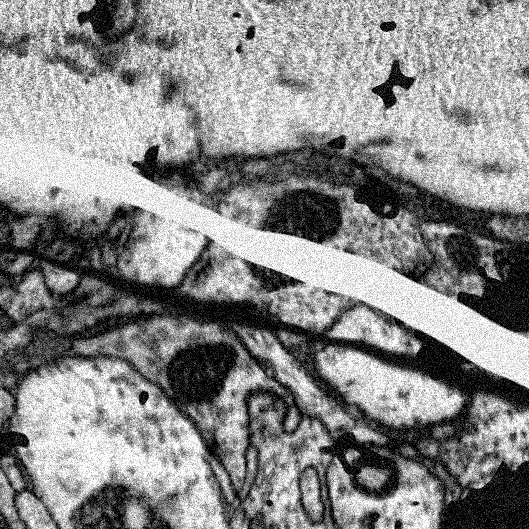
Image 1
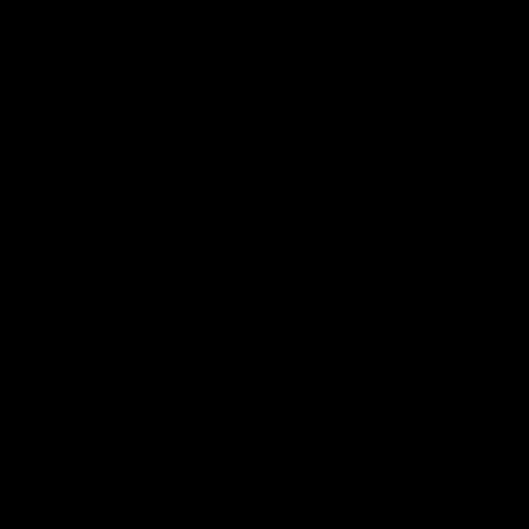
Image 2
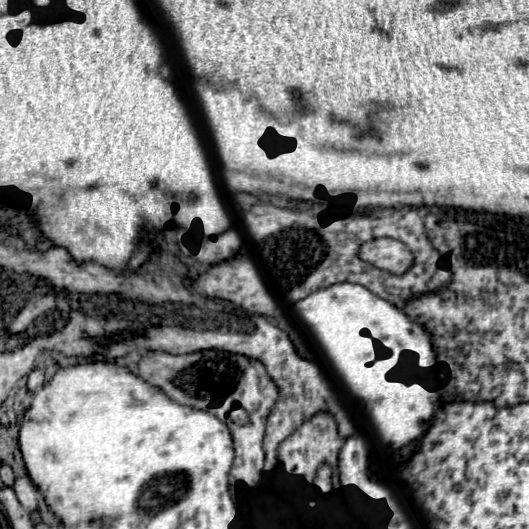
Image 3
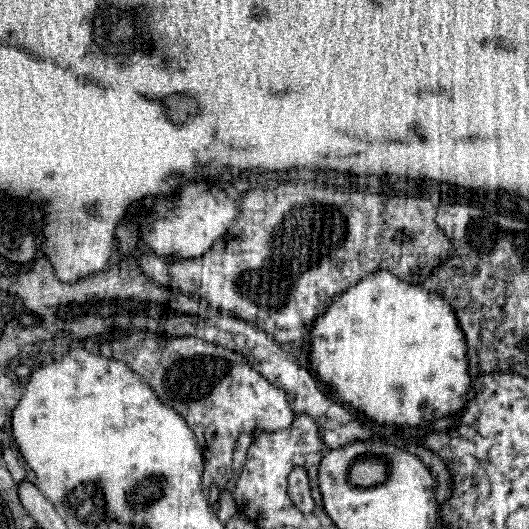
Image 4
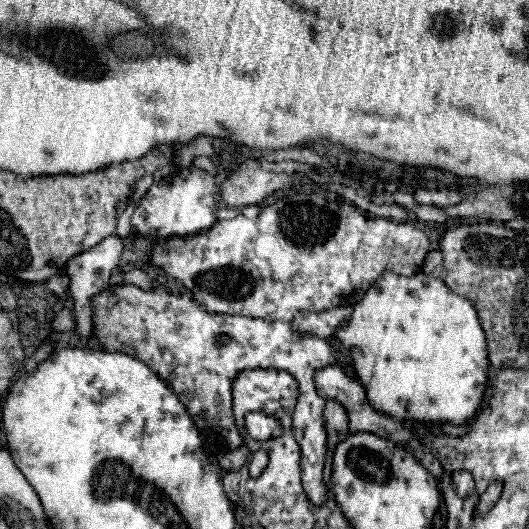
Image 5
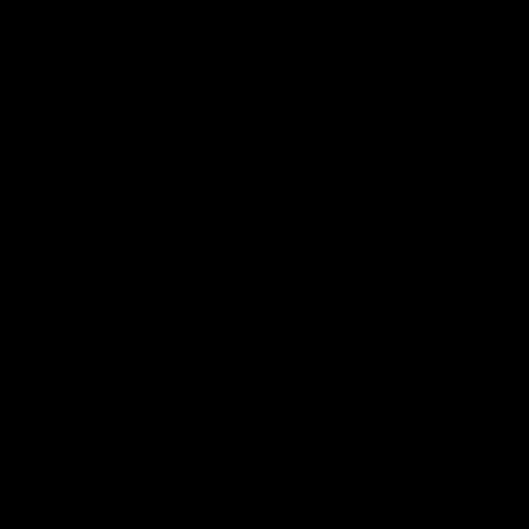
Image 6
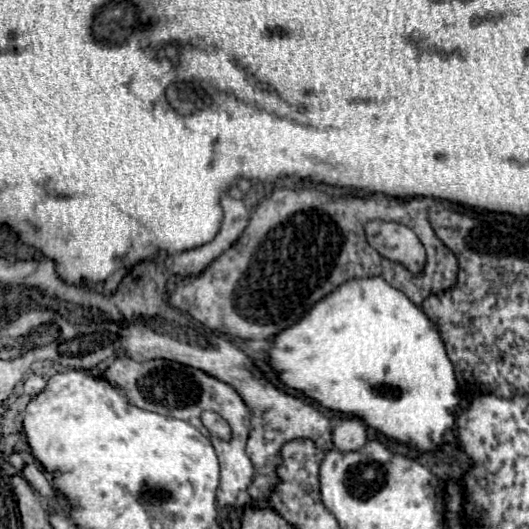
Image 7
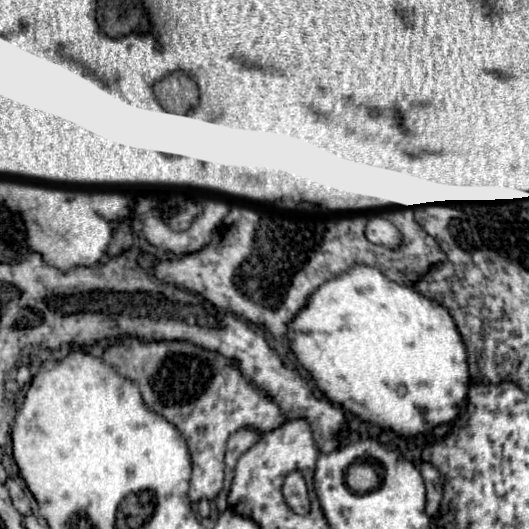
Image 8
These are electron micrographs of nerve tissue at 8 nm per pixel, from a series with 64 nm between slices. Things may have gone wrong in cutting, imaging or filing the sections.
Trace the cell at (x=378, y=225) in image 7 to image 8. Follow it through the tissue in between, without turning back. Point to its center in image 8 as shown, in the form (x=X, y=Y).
(x=382, y=232)

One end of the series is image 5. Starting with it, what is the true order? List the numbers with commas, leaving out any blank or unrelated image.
5, 1, 4, 8, 3, 7

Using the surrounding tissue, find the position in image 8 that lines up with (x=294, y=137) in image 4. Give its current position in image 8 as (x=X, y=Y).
(x=293, y=126)

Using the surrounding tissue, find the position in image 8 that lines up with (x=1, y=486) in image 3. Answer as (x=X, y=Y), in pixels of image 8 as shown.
(x=0, y=495)

